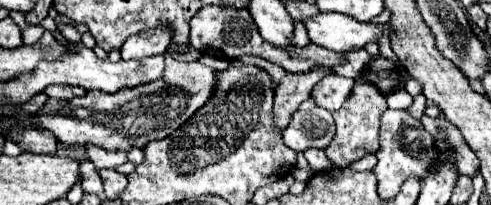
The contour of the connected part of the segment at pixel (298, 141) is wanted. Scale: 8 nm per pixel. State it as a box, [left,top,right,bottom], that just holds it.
[284,108,334,152]

